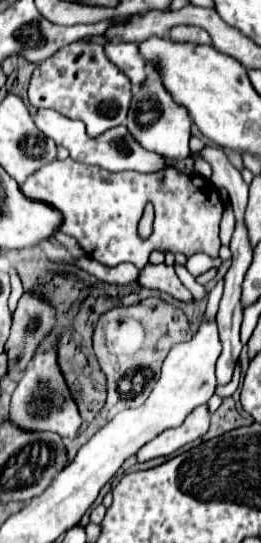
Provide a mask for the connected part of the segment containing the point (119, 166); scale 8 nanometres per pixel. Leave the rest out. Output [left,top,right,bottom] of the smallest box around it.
[35,108,165,172]

